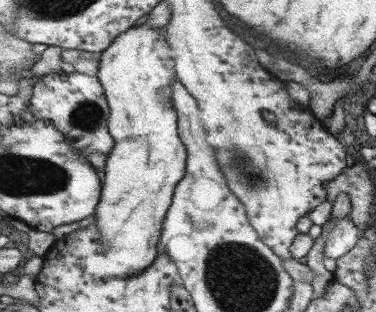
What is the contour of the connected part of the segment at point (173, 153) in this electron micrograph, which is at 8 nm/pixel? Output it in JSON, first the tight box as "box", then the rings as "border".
{"box":[93,21,188,279],"border":[[[142,21],[134,25],[132,29],[126,30],[124,34],[118,35],[116,41],[110,45],[109,49],[102,52],[101,59],[99,60],[97,76],[98,79],[101,79],[102,87],[105,87],[105,95],[107,96],[109,104],[108,127],[110,135],[112,135],[115,141],[115,147],[113,149],[114,155],[110,153],[106,158],[106,169],[104,169],[106,172],[104,173],[106,185],[102,186],[102,207],[100,207],[100,205],[98,206],[98,215],[96,215],[96,220],[93,224],[98,227],[100,243],[102,243],[102,247],[104,247],[104,255],[102,255],[104,261],[98,259],[98,263],[94,263],[94,267],[96,267],[96,271],[110,271],[110,273],[114,273],[116,279],[126,279],[126,277],[130,277],[130,275],[138,275],[138,273],[142,273],[144,269],[134,269],[134,267],[148,267],[148,265],[154,261],[154,257],[156,257],[156,245],[158,245],[158,241],[160,241],[160,229],[162,229],[164,217],[166,217],[168,208],[172,203],[174,189],[176,189],[176,184],[184,178],[186,171],[188,171],[186,167],[186,149],[184,149],[184,145],[182,145],[184,141],[180,141],[180,137],[178,137],[176,111],[171,101],[172,82],[178,81],[177,72],[174,69],[173,55],[171,53],[173,53],[173,48],[170,47],[169,40],[166,39],[166,31],[163,31],[160,27],[150,27],[150,25]]]}

